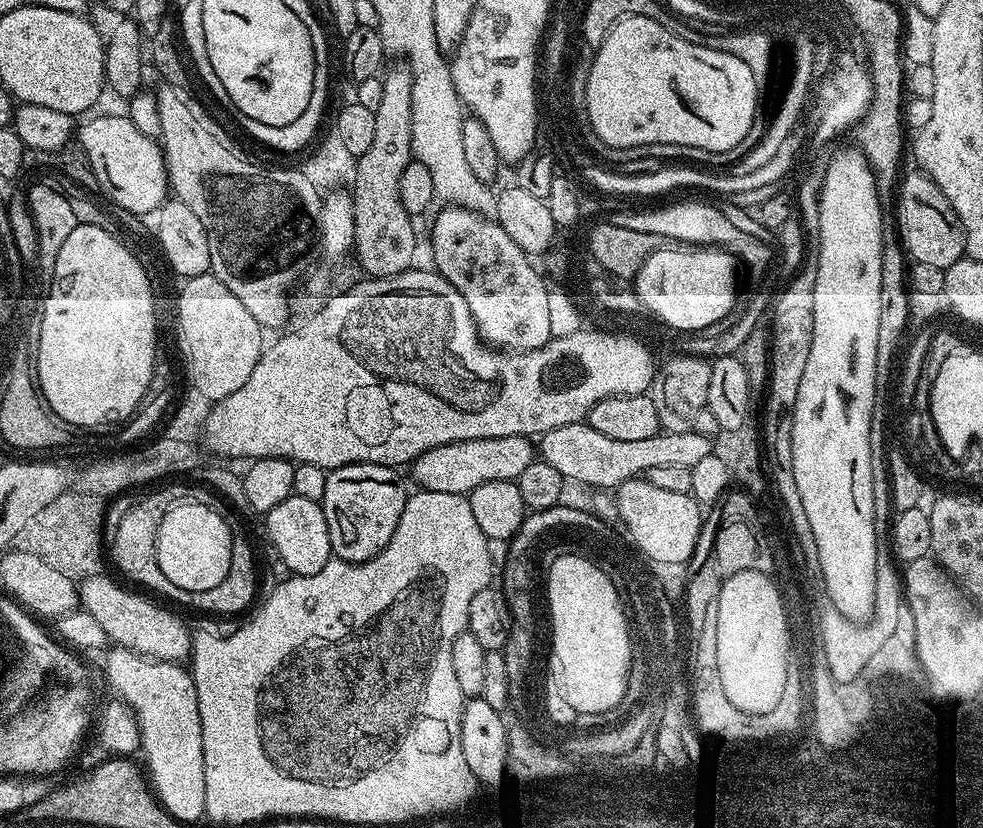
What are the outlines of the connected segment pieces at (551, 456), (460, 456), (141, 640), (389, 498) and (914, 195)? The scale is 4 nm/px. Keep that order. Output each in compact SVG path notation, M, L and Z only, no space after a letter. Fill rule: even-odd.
M587 422L578 424L567 424L558 426L554 430L545 432L538 440L538 456L558 474L562 474L565 481L576 484L589 484L592 490L615 490L628 480L635 480L643 477L654 466L682 466L683 468L693 468L702 462L702 458L713 455L713 437L703 436L697 432L665 432L663 430L650 438L642 438L638 442L618 442L618 438L606 438L606 434L601 434L594 430Z
M527 436L506 438L478 438L466 442L452 442L446 446L434 446L412 461L410 471L416 479L417 489L428 494L463 497L482 486L482 482L516 480L534 459L534 444Z
M104 575L83 577L78 584L78 600L82 608L94 616L98 626L105 631L107 639L113 645L128 648L139 656L153 660L187 661L192 651L194 636L193 633L188 633L187 626L171 612L173 609L139 591L127 592L126 589L119 588L110 577Z
M347 464L328 472L322 507L335 559L348 564L365 564L390 542L409 497L396 472L399 471L387 464Z
M913 170L908 177L906 176L899 181L898 195L894 200L894 209L896 208L894 228L903 251L918 264L943 269L954 266L954 262L958 262L965 255L964 232L960 228L958 218L947 207L939 208L936 205L943 205L945 198L939 186L928 176L919 170Z

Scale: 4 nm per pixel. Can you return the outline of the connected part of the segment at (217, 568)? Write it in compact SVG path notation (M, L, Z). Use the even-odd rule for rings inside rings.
M173 503L158 526L156 557L162 574L182 590L214 590L230 570L234 533L210 505Z

